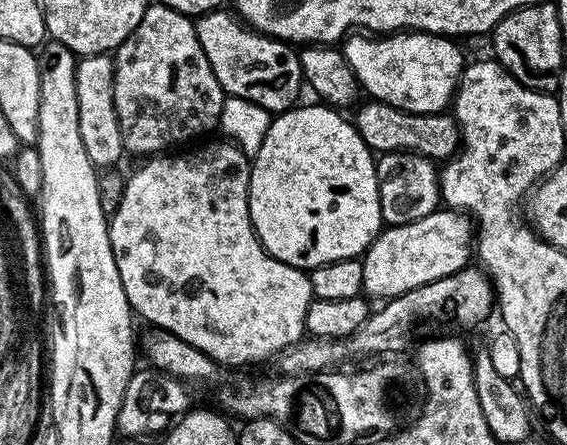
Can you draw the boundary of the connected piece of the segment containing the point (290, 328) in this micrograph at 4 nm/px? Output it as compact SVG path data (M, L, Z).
M221 141L210 143L207 147L198 147L195 151L178 153L159 153L147 158L126 179L124 197L120 197L120 205L116 213L109 216L110 240L112 253L116 257L116 269L120 269L120 281L124 285L124 293L130 302L130 310L139 320L147 319L150 325L156 325L157 330L167 331L180 341L188 341L188 345L196 345L200 353L212 357L214 362L226 367L246 367L249 363L262 363L265 359L275 357L302 342L307 334L306 314L308 305L314 299L310 288L309 274L301 267L293 267L276 257L272 257L262 247L258 234L250 220L250 165L251 156L244 154L235 143Z

